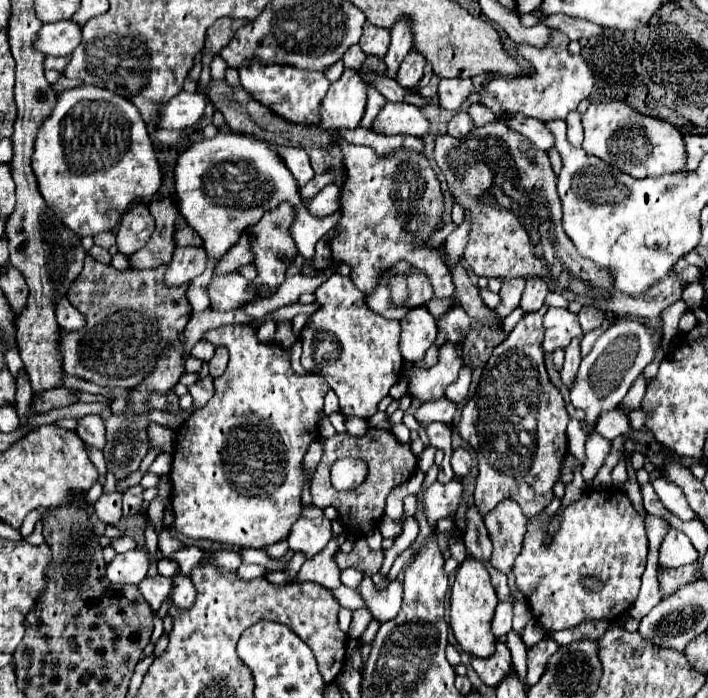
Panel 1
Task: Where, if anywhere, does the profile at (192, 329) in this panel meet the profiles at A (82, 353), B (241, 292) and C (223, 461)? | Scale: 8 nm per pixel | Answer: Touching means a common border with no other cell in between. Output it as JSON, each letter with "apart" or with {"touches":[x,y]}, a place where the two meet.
{"A":{"touches":[188,321]},"B":{"touches":[224,310]},"C":{"touches":[221,325]}}

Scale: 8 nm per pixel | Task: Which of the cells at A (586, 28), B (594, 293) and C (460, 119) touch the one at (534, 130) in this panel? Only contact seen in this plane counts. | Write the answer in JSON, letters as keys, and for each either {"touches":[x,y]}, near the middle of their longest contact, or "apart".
{"A":"apart","B":{"touches":[527,138]},"C":"apart"}

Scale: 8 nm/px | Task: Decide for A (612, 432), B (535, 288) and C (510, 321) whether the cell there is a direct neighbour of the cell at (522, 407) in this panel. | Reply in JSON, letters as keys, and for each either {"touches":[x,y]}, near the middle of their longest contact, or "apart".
{"A":"apart","B":{"touches":[534,311]},"C":{"touches":[516,325]}}

